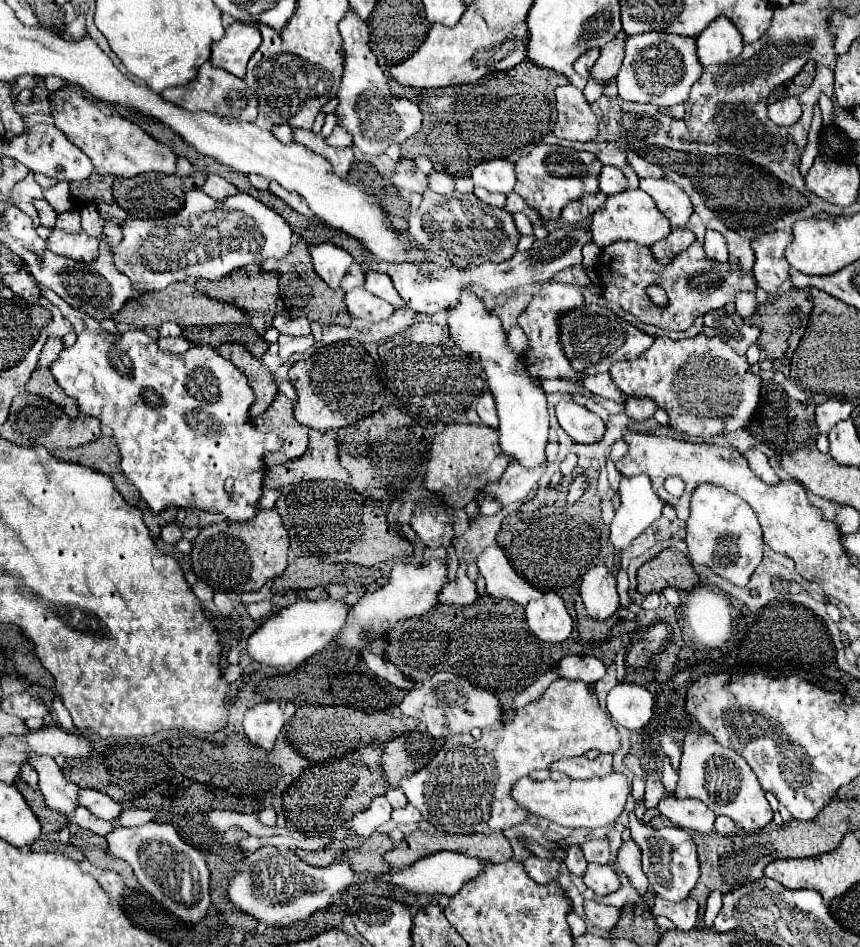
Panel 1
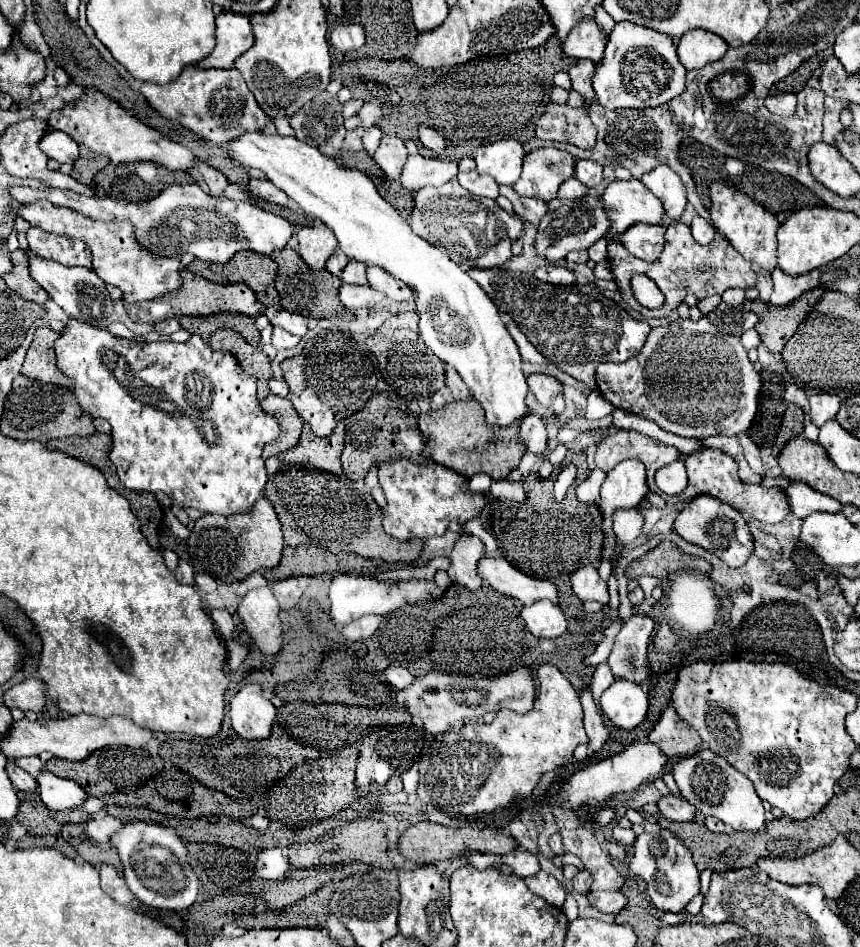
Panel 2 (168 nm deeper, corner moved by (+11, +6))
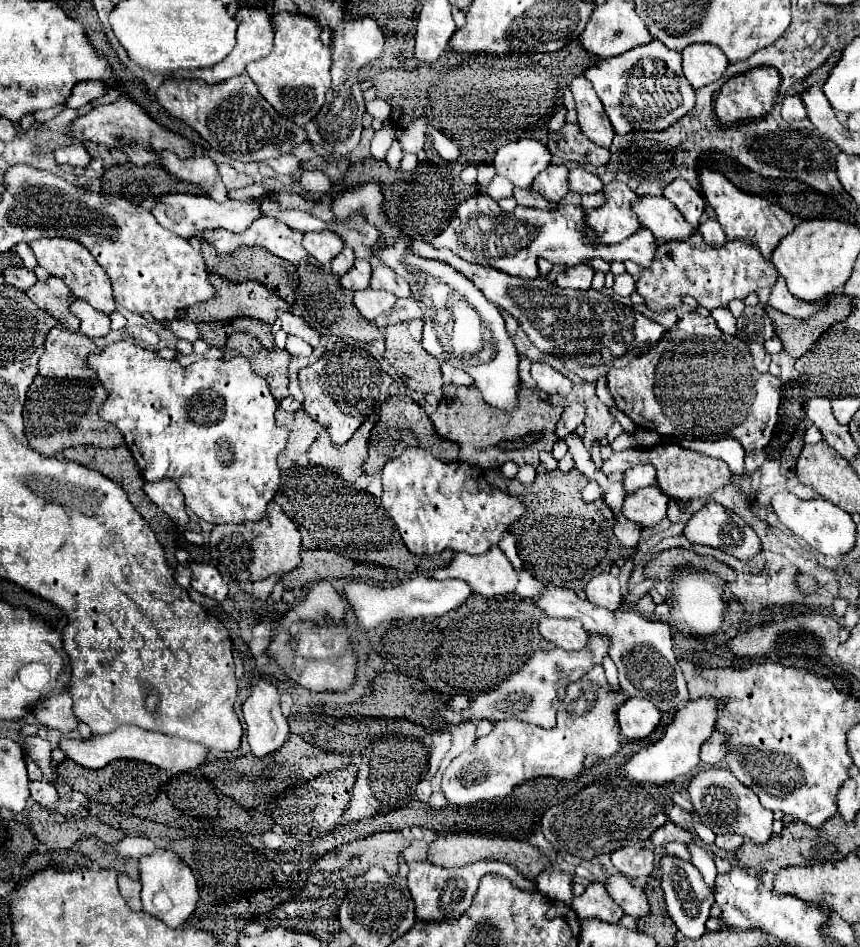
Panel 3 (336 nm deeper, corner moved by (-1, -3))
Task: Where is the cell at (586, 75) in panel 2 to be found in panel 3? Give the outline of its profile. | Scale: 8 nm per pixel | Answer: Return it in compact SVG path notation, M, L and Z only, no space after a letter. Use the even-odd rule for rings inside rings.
M576 76L574 82L570 84L570 90L576 102L576 114L578 114L576 124L580 132L594 144L600 144L602 148L610 148L614 138L612 124L608 124L608 118L604 116L604 108L596 92L592 92L592 84L588 84L584 76Z

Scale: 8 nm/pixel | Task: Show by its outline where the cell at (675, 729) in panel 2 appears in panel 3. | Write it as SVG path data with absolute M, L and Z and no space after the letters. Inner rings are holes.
M714 730L714 734L710 736L710 740L704 742L702 746L702 752L700 752L700 760L706 764L706 766L716 766L724 756L726 756L726 734L722 736L718 730Z

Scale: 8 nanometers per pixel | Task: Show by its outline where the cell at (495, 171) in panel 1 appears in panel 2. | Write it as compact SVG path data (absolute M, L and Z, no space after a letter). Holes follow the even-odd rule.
M502 139L476 151L476 171L490 175L498 185L512 185L522 171L522 157L526 151L514 139Z

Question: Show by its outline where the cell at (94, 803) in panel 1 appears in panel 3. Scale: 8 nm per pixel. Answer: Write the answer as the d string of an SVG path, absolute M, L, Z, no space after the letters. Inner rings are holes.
M22 736L24 744L26 744L26 754L28 758L32 758L44 772L44 780L48 782L54 782L54 776L52 776L52 766L50 766L50 742L48 740L42 740L38 736Z

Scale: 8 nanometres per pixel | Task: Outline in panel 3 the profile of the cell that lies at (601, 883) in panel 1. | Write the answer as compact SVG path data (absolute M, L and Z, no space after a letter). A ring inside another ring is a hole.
M600 882L590 884L582 896L574 898L572 910L578 914L578 918L600 918L608 922L620 922L624 916L624 910L614 904Z

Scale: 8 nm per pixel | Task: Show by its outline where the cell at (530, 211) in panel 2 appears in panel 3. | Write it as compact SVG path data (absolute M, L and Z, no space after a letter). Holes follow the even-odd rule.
M514 188L514 198L520 206L532 206L532 208L550 208L550 202L536 194L532 188Z

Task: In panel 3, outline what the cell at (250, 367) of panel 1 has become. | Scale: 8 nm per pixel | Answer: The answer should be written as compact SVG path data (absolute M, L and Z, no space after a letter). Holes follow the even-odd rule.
M246 332L232 334L228 342L232 342L234 350L238 350L236 354L248 358L252 370L268 382L268 388L278 402L288 396L288 364L292 358L288 350L278 346L264 348L252 334Z

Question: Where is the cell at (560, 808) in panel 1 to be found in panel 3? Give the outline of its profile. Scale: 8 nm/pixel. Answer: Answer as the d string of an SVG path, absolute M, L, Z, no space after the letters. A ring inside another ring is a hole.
M710 696L690 700L682 710L676 712L672 724L666 728L664 738L660 738L656 744L648 748L642 748L638 754L630 758L630 762L622 768L624 774L638 782L656 782L656 784L672 784L680 780L680 776L686 776L690 770L694 770L700 764L700 746L714 732L718 720L718 708L722 704L724 700Z

